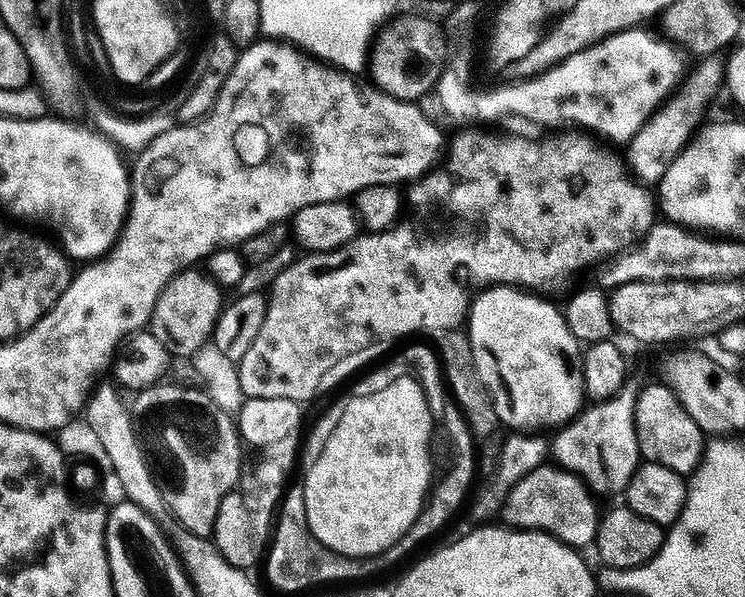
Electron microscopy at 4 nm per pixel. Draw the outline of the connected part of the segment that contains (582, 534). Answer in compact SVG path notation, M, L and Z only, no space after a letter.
M563 466L548 467L533 468L526 478L516 483L514 490L510 490L504 503L503 523L516 530L546 532L563 544L577 550L583 549L583 544L591 545L596 539L598 511L592 501L593 493L575 472Z

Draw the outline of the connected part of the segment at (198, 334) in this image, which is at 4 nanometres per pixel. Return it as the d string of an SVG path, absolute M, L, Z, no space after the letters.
M200 270L178 273L165 286L162 294L158 294L158 302L154 302L150 331L161 347L173 357L176 355L192 358L203 344L209 343L222 311L220 285L203 271L196 271Z

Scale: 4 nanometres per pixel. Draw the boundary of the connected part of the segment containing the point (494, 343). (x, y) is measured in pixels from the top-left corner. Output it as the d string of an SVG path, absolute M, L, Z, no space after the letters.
M489 286L479 295L471 301L466 331L473 349L481 353L488 352L505 390L508 391L508 408L499 409L499 419L503 423L505 420L512 428L524 428L520 430L556 430L575 420L586 404L582 344L572 333L565 313L561 309L559 312L554 305L547 304L544 301L547 299L516 286Z

